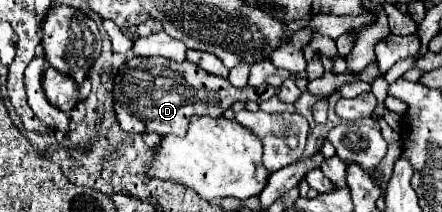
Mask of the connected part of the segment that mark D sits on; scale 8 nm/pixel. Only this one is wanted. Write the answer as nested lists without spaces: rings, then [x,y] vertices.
[[[130,58],[114,78],[114,112],[124,132],[154,132],[154,134],[176,134],[184,136],[188,130],[190,116],[208,114],[222,116],[232,102],[264,102],[276,94],[276,88],[268,84],[236,88],[226,78],[212,76],[200,70],[196,64],[176,64],[166,58]]]

